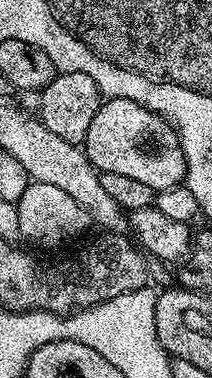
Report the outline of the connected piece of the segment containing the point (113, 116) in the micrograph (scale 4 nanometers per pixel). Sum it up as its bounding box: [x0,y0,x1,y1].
[85,96,187,194]

